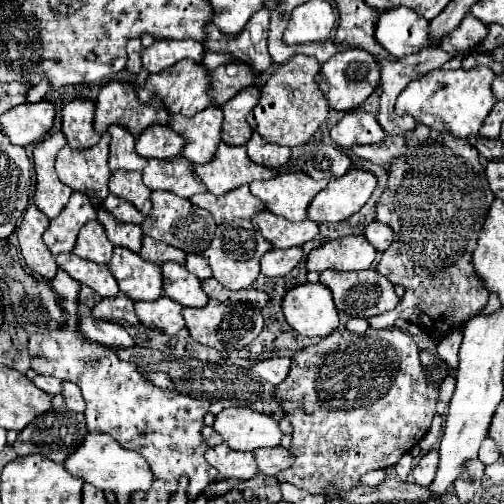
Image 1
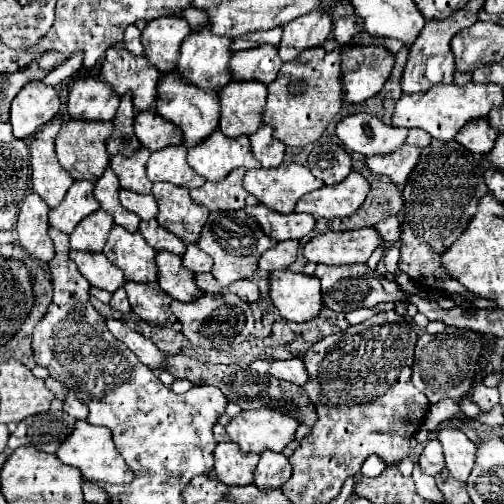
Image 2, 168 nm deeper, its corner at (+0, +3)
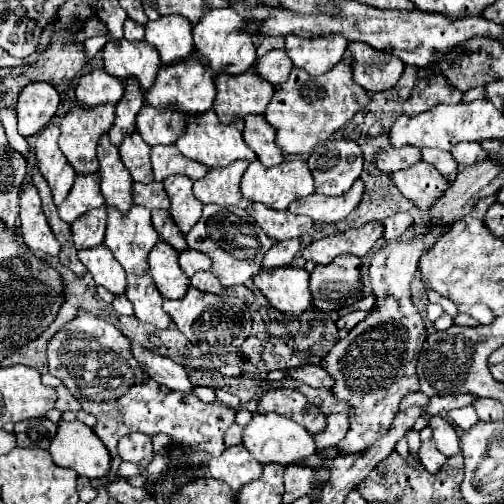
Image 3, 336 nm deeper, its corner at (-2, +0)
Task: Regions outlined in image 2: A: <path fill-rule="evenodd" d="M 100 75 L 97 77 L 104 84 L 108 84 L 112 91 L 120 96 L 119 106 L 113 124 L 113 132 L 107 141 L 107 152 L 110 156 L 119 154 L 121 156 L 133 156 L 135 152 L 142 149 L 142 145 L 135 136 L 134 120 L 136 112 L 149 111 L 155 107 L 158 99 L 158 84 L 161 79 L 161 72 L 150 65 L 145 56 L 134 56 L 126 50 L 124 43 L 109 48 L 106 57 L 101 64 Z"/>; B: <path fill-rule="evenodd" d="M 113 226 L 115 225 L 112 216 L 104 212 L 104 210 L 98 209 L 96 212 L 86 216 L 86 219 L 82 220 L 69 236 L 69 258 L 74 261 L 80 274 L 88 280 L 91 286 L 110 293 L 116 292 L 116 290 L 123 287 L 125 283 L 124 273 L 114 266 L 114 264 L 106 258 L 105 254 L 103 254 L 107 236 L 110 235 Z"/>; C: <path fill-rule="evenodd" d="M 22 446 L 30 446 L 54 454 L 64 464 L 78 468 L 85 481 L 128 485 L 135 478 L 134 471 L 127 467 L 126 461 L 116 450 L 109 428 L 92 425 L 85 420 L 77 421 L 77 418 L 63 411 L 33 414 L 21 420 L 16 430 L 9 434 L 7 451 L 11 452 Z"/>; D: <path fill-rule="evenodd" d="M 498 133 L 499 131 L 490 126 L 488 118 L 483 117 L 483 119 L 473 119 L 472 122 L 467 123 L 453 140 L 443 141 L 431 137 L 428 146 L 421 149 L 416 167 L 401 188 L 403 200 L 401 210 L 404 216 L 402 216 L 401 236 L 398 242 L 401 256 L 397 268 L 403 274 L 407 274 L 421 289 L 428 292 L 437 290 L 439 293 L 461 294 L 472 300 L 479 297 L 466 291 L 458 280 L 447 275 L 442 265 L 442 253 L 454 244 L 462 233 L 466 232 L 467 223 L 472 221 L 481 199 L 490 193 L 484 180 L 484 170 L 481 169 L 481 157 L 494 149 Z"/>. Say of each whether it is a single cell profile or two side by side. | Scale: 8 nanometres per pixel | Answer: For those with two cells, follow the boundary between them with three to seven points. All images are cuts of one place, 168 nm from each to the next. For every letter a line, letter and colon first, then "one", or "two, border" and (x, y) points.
A: two, border (120, 96), (128, 92), (131, 95), (131, 103), (136, 111)
B: two, border (70, 249), (86, 250), (102, 252)
C: two, border (77, 421), (68, 437), (57, 448), (55, 455)
D: two, border (453, 139), (469, 151), (481, 156)

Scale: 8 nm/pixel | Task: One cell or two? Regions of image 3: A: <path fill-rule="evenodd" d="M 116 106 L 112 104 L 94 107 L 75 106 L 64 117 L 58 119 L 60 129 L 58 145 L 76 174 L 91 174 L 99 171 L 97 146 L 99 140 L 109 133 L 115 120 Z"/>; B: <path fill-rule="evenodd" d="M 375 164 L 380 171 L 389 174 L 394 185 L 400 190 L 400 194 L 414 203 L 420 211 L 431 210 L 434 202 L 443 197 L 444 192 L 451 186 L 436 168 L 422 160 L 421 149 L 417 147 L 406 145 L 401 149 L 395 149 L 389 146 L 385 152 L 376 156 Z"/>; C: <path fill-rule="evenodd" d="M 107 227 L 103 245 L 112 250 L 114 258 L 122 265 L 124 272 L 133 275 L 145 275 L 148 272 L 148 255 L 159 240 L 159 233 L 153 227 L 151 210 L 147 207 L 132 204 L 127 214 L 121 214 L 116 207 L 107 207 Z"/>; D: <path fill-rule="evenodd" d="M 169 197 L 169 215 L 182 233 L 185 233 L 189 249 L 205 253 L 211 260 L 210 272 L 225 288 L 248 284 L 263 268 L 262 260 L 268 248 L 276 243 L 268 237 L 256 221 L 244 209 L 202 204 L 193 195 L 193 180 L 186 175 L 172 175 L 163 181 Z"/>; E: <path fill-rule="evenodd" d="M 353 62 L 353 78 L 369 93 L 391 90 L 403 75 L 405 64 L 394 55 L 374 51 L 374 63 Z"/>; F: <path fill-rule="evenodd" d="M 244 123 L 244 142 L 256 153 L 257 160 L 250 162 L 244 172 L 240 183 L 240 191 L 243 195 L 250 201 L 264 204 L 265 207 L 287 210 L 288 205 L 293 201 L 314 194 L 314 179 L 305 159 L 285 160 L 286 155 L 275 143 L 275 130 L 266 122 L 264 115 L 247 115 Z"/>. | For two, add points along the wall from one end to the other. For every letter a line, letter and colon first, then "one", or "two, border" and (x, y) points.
A: one
B: two, border (422, 160), (406, 169), (395, 170), (389, 174)
C: one
D: two, border (204, 204), (199, 218), (185, 234)
E: one
F: two, border (257, 160), (265, 166), (275, 165), (285, 160)

